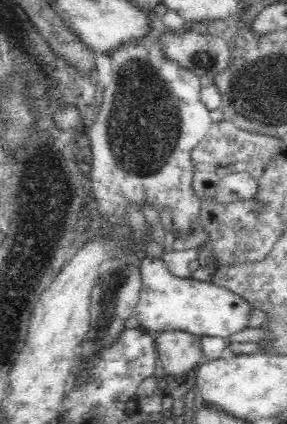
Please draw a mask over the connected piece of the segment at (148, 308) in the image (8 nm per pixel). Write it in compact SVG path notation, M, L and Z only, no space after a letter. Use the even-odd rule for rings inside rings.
M149 257L141 268L142 290L135 308L132 324L143 330L185 330L194 336L202 334L228 339L249 327L251 310L247 300L210 281L180 278L170 274L160 257Z

